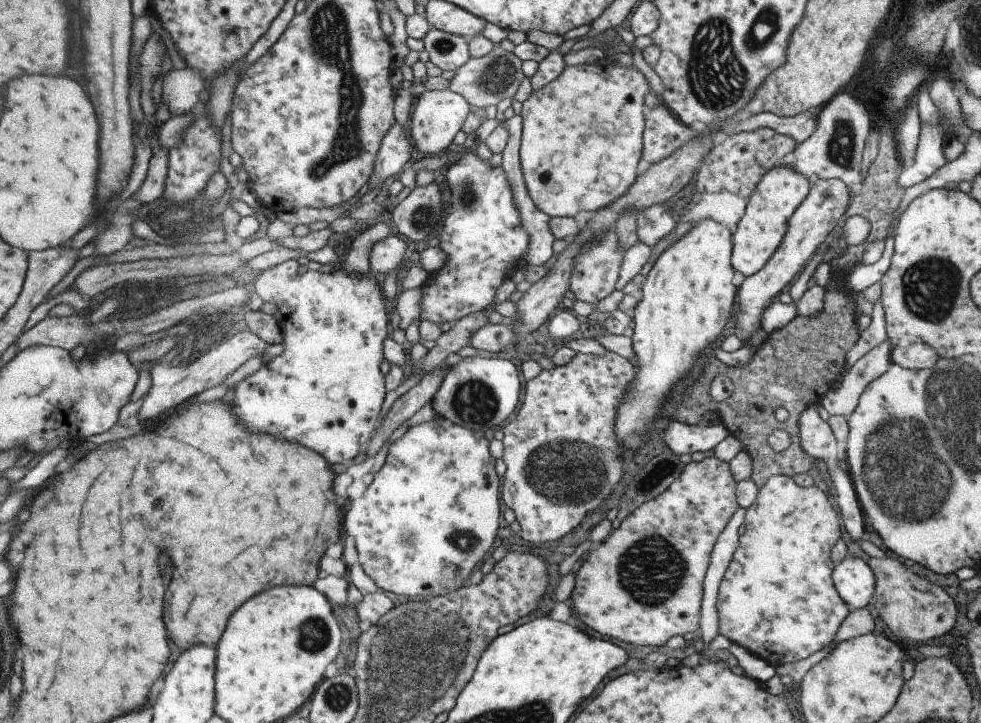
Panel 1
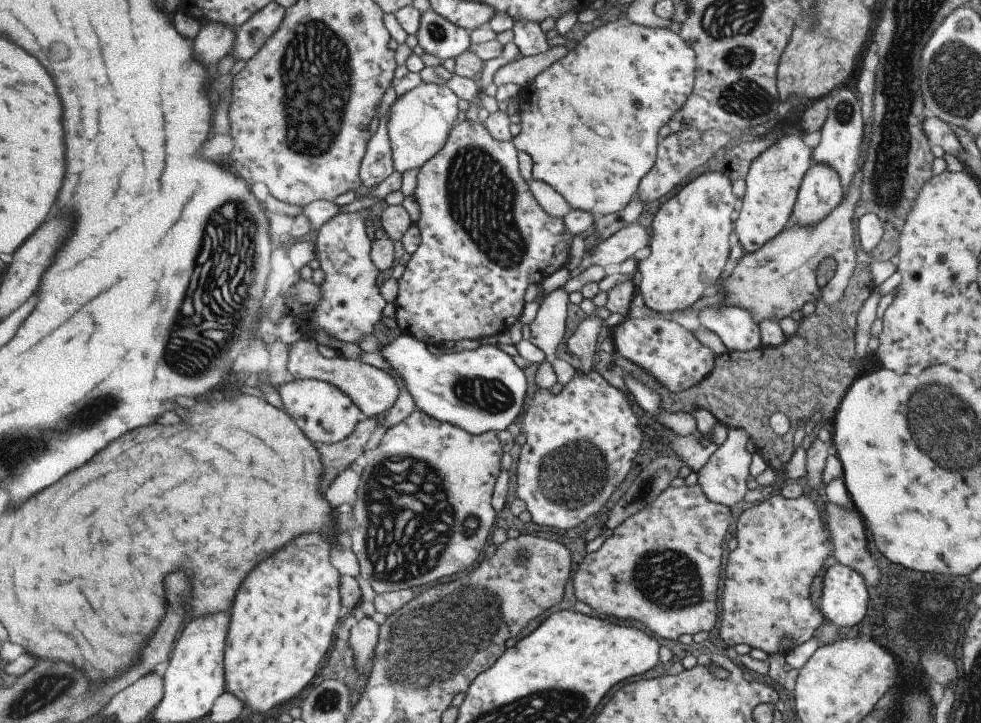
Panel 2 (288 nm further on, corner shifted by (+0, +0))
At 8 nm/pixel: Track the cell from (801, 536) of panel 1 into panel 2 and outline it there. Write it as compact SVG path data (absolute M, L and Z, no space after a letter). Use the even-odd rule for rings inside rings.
M763 496L749 510L741 512L735 528L737 546L727 556L725 582L721 592L721 646L747 644L751 648L763 650L769 656L779 652L781 638L793 638L795 644L791 648L803 644L819 630L825 620L817 602L811 602L811 582L815 580L815 572L819 572L823 562L831 556L831 538L827 526L821 522L821 514L805 496L795 500L787 500L783 496Z

